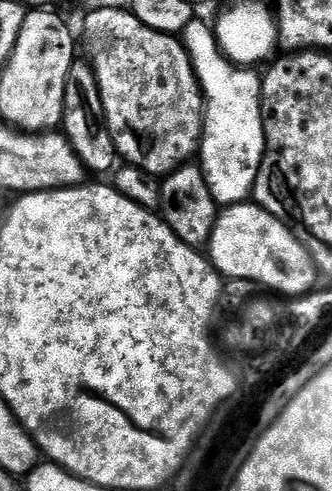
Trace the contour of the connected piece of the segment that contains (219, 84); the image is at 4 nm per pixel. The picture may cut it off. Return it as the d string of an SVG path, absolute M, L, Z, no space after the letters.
M193 19L182 32L182 44L192 60L192 69L196 73L196 80L200 83L200 92L204 98L204 124L198 146L198 164L204 171L210 195L220 207L247 202L253 196L256 176L264 158L264 124L260 110L261 74L256 74L256 71L248 67L237 67L224 57L209 22L207 25L200 19Z

